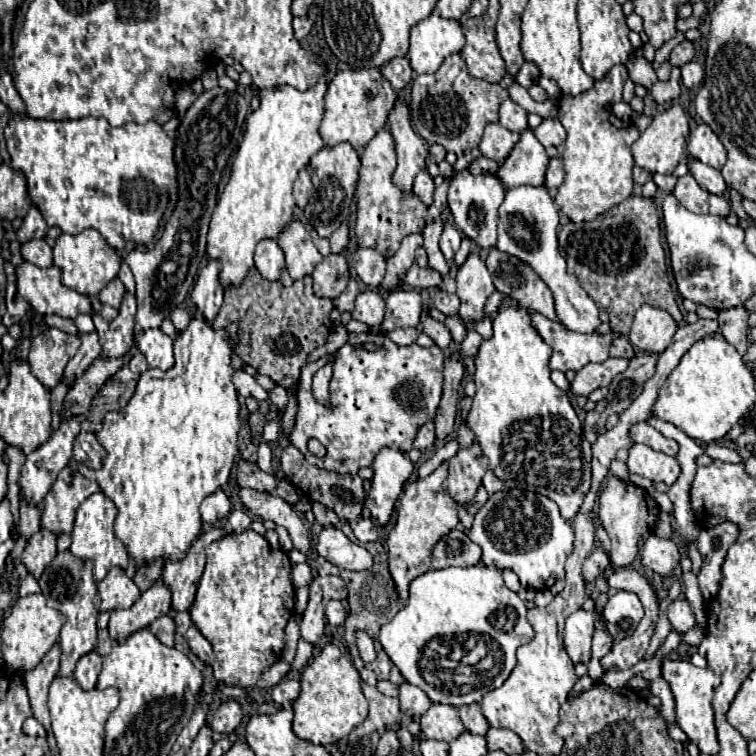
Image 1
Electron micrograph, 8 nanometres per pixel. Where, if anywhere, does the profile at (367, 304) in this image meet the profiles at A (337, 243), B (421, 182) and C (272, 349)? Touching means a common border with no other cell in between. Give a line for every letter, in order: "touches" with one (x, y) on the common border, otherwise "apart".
A: apart
B: apart
C: apart

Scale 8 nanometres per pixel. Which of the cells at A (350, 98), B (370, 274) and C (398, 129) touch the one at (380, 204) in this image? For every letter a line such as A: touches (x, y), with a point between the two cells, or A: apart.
A: touches (372, 137)
B: touches (374, 248)
C: touches (395, 163)

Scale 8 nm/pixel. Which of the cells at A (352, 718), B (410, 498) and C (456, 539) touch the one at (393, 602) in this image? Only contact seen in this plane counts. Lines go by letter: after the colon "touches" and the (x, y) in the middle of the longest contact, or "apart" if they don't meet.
A: touches (351, 659)
B: touches (391, 576)
C: apart

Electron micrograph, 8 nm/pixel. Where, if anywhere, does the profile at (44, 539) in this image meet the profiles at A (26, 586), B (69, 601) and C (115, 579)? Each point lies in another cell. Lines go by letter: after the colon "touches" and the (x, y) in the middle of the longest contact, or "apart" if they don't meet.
A: touches (32, 575)
B: touches (46, 565)
C: apart

